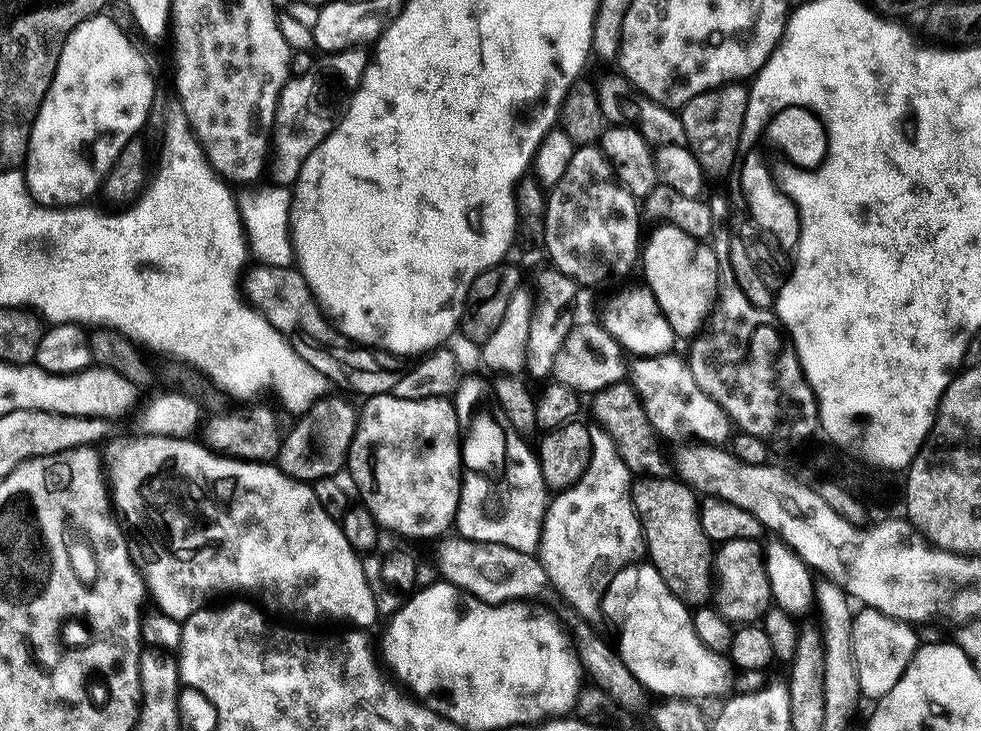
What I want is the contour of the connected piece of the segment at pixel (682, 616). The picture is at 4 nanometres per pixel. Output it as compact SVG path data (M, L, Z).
M644 562L636 569L618 572L604 598L612 598L607 607L609 611L622 608L624 620L618 654L649 693L662 694L664 698L697 700L712 696L722 698L733 691L736 670L731 659L701 642L694 630L693 613L685 601L666 586L651 563Z

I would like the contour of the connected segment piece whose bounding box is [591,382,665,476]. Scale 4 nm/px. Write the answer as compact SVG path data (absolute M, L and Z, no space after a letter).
M628 382L611 384L595 393L591 400L592 416L604 427L605 434L616 443L616 452L620 455L619 463L633 474L661 475L665 471L664 456L656 445L657 437L652 424L632 385Z

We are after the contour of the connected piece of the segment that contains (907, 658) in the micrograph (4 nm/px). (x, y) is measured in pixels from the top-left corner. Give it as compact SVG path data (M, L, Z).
M861 607L852 618L852 656L856 664L856 676L860 695L865 701L881 700L890 690L894 690L894 682L902 678L906 666L914 658L918 647L916 632L911 623L895 620L882 614L877 608Z

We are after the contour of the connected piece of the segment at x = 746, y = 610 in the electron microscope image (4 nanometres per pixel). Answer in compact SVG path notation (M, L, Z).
M759 539L726 540L715 549L714 570L718 579L718 596L720 592L718 611L727 620L756 622L773 607L766 552L760 543Z

